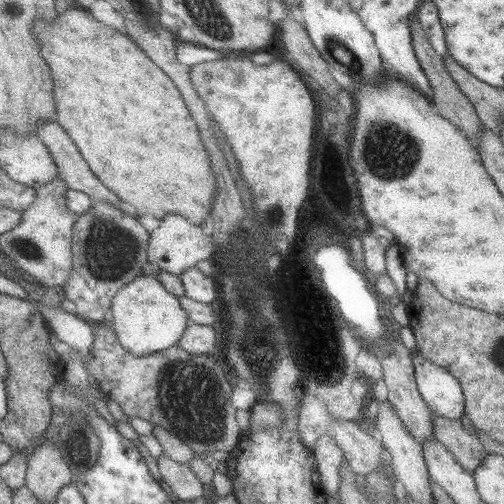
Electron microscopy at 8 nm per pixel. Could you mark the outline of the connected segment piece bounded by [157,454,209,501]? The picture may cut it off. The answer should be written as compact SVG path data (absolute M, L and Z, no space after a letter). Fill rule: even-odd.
M163 454L157 458L157 465L161 481L182 501L204 499L208 495L209 488L192 472L189 463L176 462Z

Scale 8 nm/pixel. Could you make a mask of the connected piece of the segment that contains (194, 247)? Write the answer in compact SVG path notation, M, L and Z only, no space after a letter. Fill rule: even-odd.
M176 214L164 216L149 238L147 262L156 264L160 271L180 276L184 270L195 267L200 260L210 258L216 244L204 226L192 224L186 218Z

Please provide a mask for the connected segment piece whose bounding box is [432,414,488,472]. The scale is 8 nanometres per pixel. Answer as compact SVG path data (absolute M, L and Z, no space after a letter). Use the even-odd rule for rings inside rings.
M433 414L433 416L433 436L454 455L454 458L468 472L476 470L488 453L479 438L464 429L459 420L448 420L438 414Z

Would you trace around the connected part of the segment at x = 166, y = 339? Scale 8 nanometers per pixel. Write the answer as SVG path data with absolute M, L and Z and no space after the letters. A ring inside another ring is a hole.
M139 275L116 293L111 309L113 321L110 325L119 343L134 356L146 356L176 345L190 322L178 297L166 291L158 276Z

